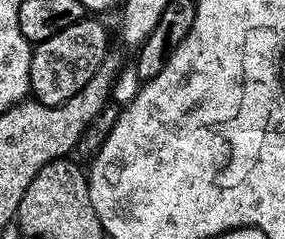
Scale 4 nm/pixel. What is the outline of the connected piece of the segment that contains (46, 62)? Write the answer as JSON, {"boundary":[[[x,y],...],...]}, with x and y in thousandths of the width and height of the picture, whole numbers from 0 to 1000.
{"boundary":[[[323,75],[263,92],[263,109],[235,109],[235,126],[207,126],[207,142],[179,142],[179,159],[112,188],[102,297],[102,381],[112,414],[151,444],[207,444],[235,427],[235,410],[277,393],[375,243],[379,218],[368,213],[379,201],[379,126]]]}

